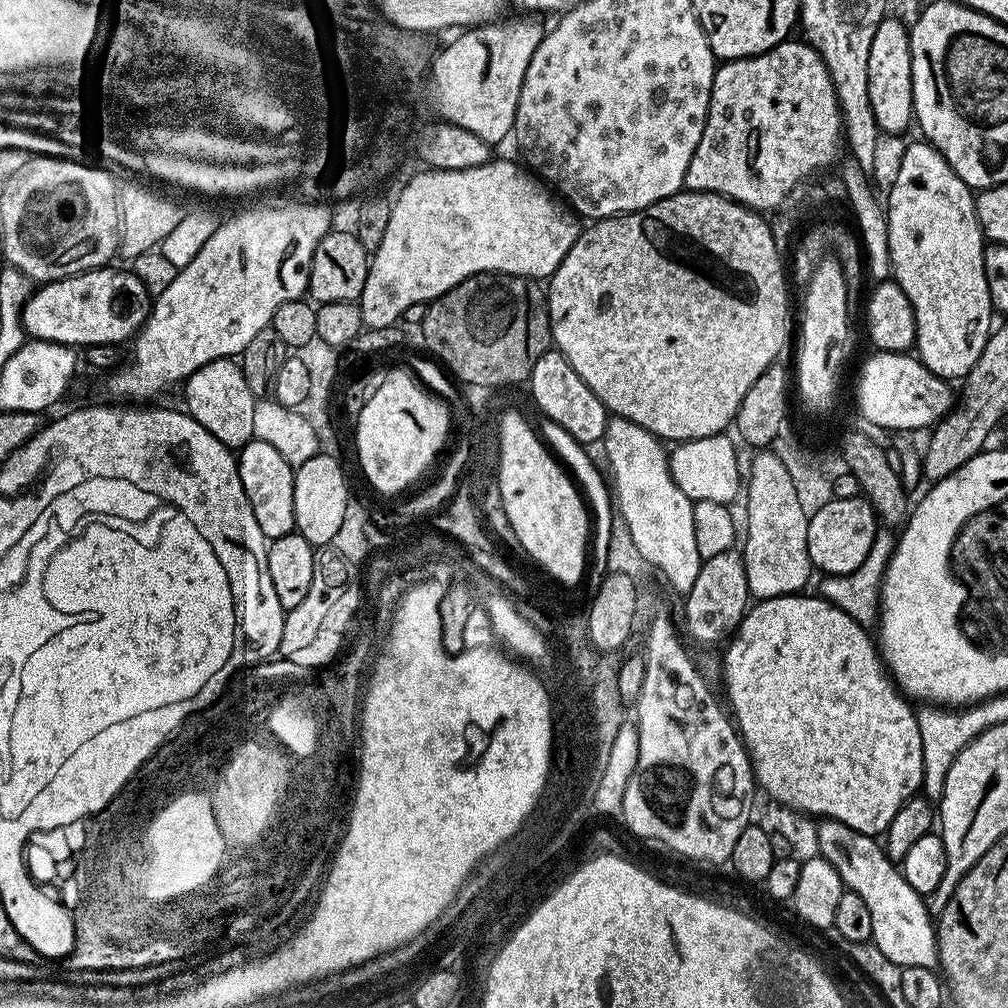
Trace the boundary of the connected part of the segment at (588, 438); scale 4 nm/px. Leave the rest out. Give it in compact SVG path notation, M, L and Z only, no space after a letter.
M549 350L538 358L530 377L532 384L532 396L536 399L538 407L544 411L543 415L547 419L553 420L563 428L582 446L589 446L595 442L603 441L604 431L608 429L610 413L604 404L578 378L578 374L566 362L566 358L558 351Z

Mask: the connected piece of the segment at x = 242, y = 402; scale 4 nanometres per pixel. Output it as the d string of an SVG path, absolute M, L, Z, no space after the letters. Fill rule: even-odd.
M235 359L215 360L202 366L194 375L188 377L183 388L184 396L188 399L188 415L210 434L214 434L218 442L233 450L239 450L253 439L254 406L257 398L247 386L241 365Z

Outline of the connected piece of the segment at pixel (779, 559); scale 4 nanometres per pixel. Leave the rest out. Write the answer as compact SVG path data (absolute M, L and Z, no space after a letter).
M771 450L752 456L744 489L748 496L748 539L742 548L749 593L759 599L799 593L813 575L808 548L808 517L799 505L794 482L781 459Z

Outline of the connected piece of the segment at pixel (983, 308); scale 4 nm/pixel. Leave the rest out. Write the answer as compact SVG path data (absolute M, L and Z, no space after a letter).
M929 142L921 143L909 143L905 147L902 166L898 170L894 182L887 189L886 215L888 217L888 245L890 246L890 258L892 259L892 276L894 277L894 283L904 291L906 298L912 303L914 318L916 319L916 342L914 348L918 353L920 363L927 366L935 376L940 376L943 380L949 382L956 382L959 376L961 379L967 377L968 373L971 372L973 366L978 362L978 358L982 354L989 336L994 331L994 323L992 324L994 313L992 303L990 302L990 290L988 289L986 274L984 273L986 237L984 231L980 229L980 223L976 217L976 196L973 189L969 188L966 182L962 182L962 178L958 178L958 174L948 165L943 153L935 145Z

